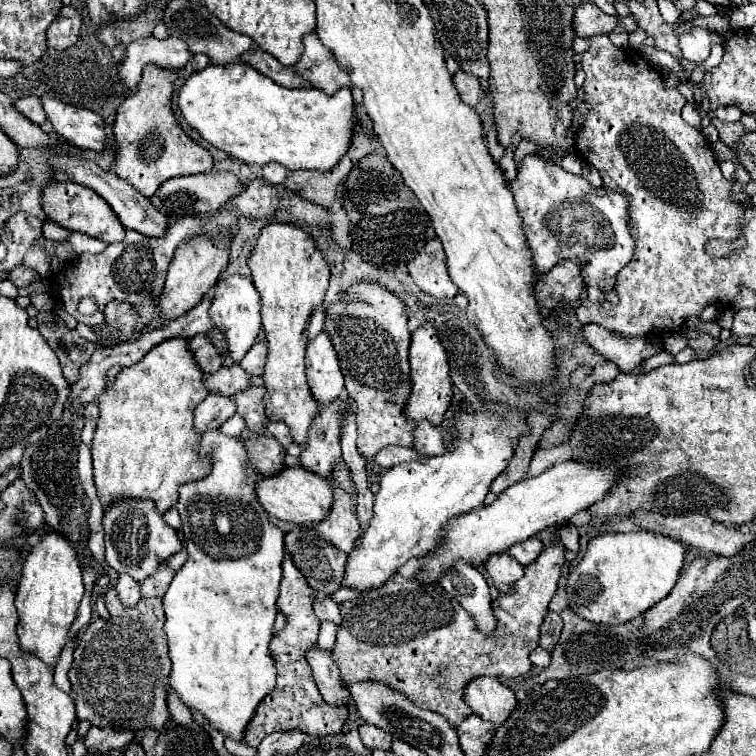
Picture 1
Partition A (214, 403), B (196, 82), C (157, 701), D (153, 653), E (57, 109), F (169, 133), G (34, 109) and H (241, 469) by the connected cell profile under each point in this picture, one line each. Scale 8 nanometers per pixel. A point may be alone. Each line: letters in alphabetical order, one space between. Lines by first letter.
A
B
C D
E
F
G
H

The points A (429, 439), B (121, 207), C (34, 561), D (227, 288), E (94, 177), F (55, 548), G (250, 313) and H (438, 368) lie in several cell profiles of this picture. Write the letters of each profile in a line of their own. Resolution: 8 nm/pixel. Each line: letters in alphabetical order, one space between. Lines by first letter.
A
B E
C F
D G
H

